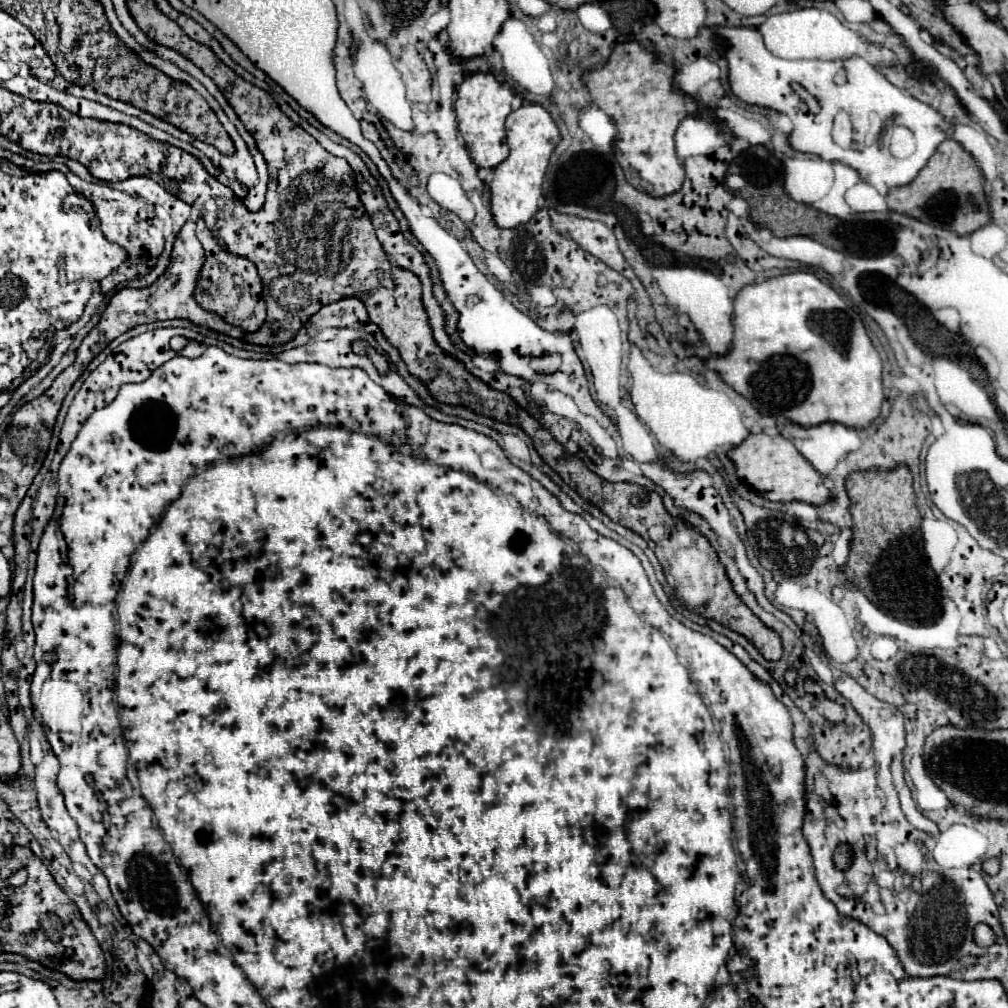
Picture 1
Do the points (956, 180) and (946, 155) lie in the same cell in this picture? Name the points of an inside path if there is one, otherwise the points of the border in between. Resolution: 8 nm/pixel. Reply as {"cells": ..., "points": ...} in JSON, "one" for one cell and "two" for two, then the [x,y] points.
{"cells":"one","points":[[949,167]]}

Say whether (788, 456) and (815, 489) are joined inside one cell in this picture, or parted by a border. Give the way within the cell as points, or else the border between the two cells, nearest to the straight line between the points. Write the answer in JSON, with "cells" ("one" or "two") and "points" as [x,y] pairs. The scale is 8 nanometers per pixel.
{"cells":"one","points":[[811,489]]}

